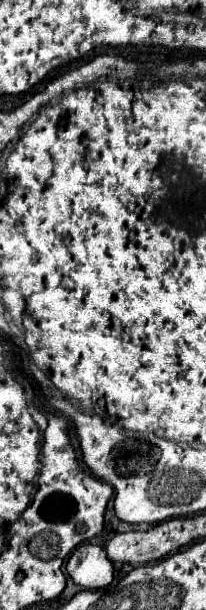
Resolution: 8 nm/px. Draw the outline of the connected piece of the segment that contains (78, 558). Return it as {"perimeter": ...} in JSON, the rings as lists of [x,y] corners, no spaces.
{"perimeter":[[[82,543],[68,559],[68,575],[76,585],[88,591],[104,589],[114,579],[114,565],[110,563],[104,547]]]}

